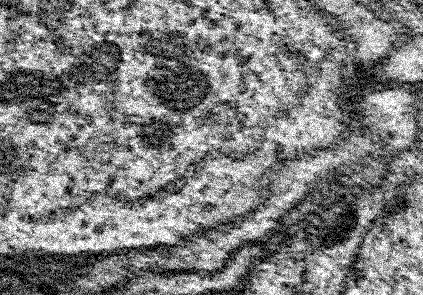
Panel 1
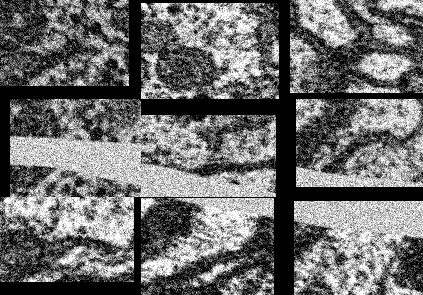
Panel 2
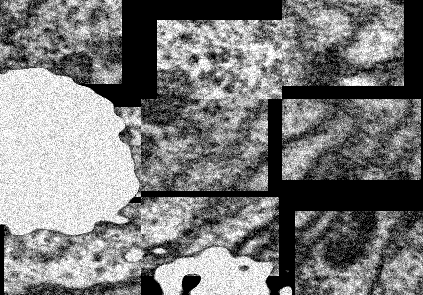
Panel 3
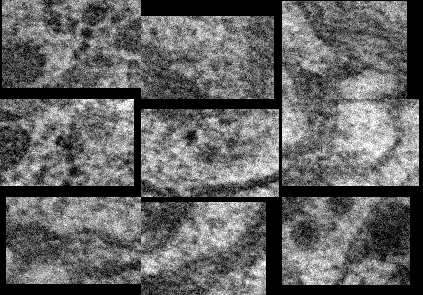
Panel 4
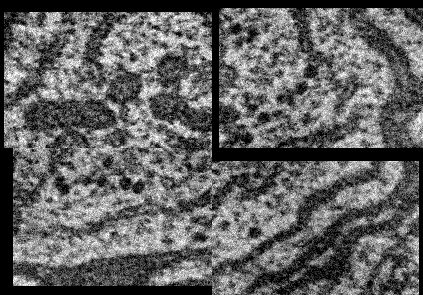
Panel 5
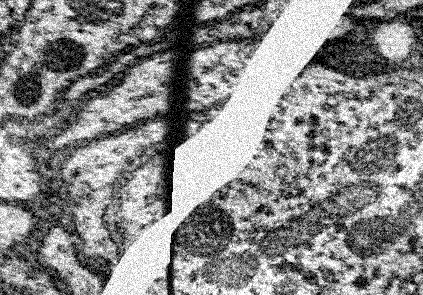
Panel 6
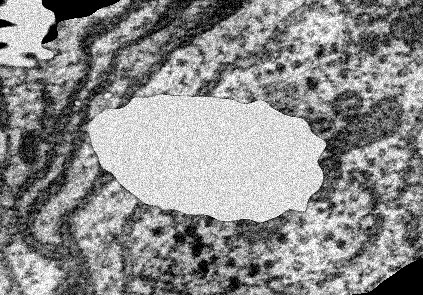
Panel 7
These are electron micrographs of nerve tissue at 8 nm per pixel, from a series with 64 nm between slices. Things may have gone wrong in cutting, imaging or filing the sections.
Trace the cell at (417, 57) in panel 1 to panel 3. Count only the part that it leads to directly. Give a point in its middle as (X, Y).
(374, 45)

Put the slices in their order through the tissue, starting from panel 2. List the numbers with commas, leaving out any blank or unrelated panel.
2, 4, 6, 3, 1, 7, 5

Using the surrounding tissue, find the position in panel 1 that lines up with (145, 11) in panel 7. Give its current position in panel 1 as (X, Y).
(179, 293)

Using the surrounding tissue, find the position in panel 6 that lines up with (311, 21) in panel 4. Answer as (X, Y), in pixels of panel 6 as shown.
(75, 286)

